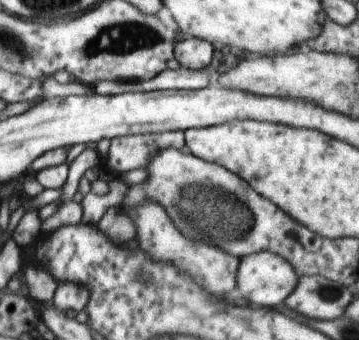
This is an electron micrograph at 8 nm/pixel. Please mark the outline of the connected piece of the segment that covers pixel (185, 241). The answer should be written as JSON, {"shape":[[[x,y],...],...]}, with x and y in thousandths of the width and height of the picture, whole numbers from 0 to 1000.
{"shape":[[[393,594],[376,612],[354,612],[340,600],[331,612],[368,647],[376,671],[370,703],[382,712],[387,735],[415,741],[415,753],[437,753],[443,765],[476,765],[471,776],[482,776],[487,788],[504,782],[499,800],[538,800],[538,812],[560,812],[560,824],[571,824],[571,835],[582,835],[593,859],[655,859],[660,788],[671,776],[666,753],[627,747],[593,718],[538,718],[521,688],[493,676],[460,612],[437,594]]]}

